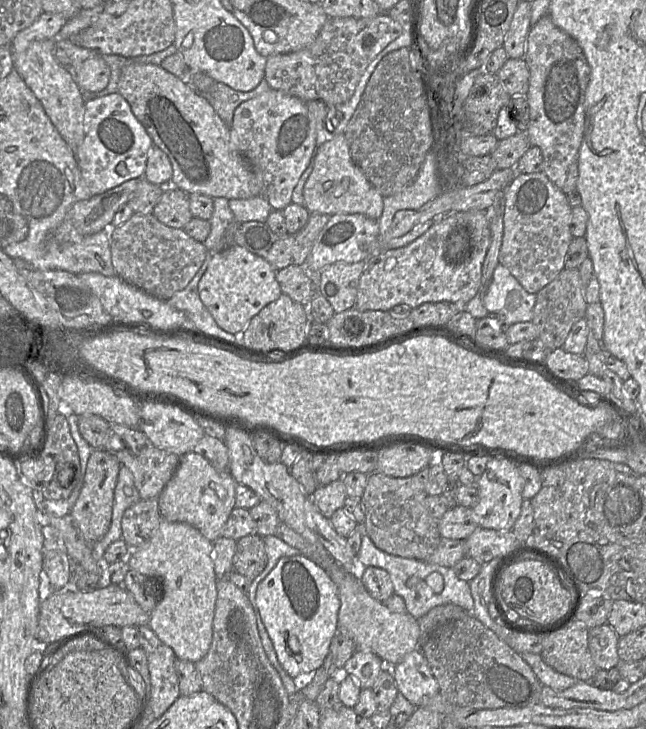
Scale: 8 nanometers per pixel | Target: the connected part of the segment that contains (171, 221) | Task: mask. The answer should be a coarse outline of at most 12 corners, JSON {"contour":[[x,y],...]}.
{"contour":[[164,190],[152,214],[183,229],[193,217],[189,194]]}

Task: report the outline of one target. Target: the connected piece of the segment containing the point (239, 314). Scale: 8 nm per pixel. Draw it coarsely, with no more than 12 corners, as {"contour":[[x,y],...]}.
{"contour":[[233,244],[212,253],[199,297],[241,334],[281,296],[264,258]]}

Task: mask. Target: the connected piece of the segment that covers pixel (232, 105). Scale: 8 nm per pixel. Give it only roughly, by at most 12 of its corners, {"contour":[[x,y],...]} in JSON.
{"contour":[[263,79],[253,90],[215,83],[199,93],[231,127],[235,109],[271,89]]}

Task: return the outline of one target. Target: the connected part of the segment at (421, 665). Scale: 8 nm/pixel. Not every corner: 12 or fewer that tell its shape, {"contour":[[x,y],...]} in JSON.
{"contour":[[414,650],[391,667],[397,690],[415,707],[439,693]]}

